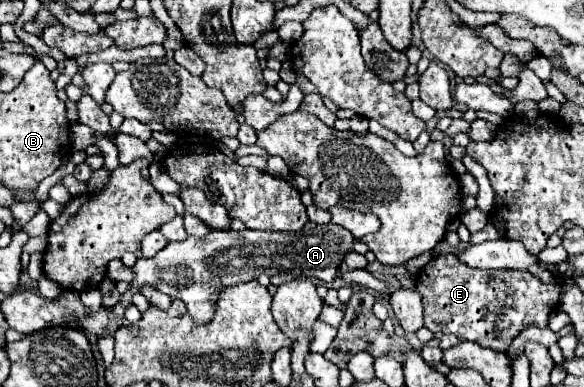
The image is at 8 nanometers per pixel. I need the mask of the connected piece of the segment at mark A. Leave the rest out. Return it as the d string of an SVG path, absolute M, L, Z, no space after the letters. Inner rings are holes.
M328 223L328 225L308 225L300 233L268 233L268 231L212 231L206 237L190 237L190 241L168 243L164 251L152 259L138 259L134 265L136 279L130 283L130 289L122 294L121 301L112 307L116 317L124 317L126 307L132 303L135 290L140 285L160 287L162 293L178 297L186 303L198 325L208 323L216 313L216 301L222 289L252 281L258 275L266 273L268 277L278 273L292 273L294 277L312 277L320 281L334 281L338 265L344 255L352 251L354 237L348 229ZM178 275L182 281L178 283Z

